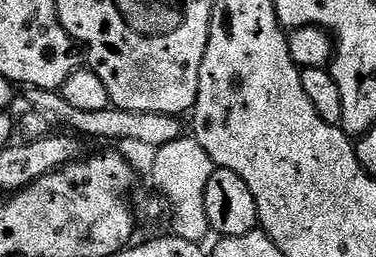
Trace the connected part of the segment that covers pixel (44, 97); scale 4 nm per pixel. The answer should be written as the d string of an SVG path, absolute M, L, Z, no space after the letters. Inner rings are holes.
M36 87L26 92L27 107L41 113L48 124L60 123L60 128L74 133L76 136L88 135L91 139L124 139L125 142L140 143L143 147L158 149L161 145L169 145L169 141L177 141L183 134L183 127L178 118L161 113L141 113L140 111L122 111L119 107L106 107L97 113L88 113L81 109L73 109L69 101L59 91L42 91Z

